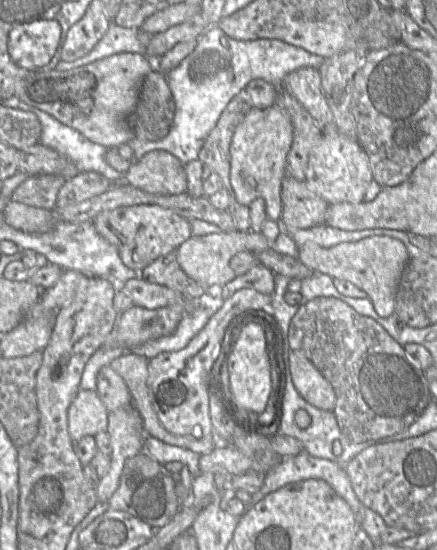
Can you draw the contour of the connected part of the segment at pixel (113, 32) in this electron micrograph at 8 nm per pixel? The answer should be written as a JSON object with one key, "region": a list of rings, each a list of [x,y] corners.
{"region":[[[112,20],[106,34],[87,55],[72,62],[60,60],[55,69],[58,71],[71,70],[122,52],[146,56],[146,46],[138,39],[139,31],[139,28],[121,27]]]}

